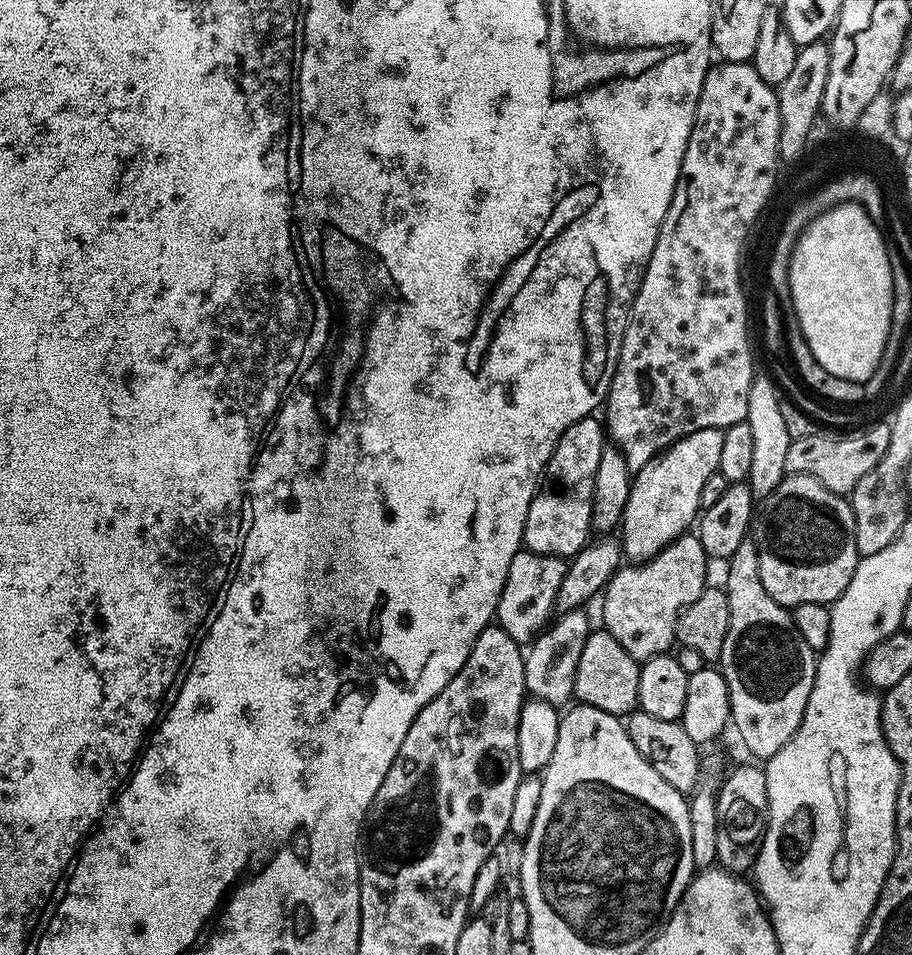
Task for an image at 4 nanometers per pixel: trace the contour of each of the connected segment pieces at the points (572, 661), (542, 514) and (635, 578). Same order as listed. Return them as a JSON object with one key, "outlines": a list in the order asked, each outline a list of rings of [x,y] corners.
{"outlines":[[[[585,609],[561,613],[529,645],[524,660],[524,687],[525,691],[535,699],[550,702],[557,708],[571,701],[578,661],[582,656],[586,638],[592,631],[592,625],[586,613]]],[[[595,415],[574,422],[556,443],[554,454],[544,469],[542,483],[526,514],[523,547],[529,552],[571,558],[589,543],[592,532],[594,470],[606,447],[606,428]]],[[[685,534],[670,542],[658,555],[652,556],[643,562],[632,562],[621,567],[613,574],[608,582],[608,587],[602,593],[604,599],[604,624],[603,627],[614,638],[622,642],[622,646],[631,656],[641,662],[649,660],[651,656],[663,656],[669,651],[671,644],[677,643],[676,623],[680,611],[709,583],[708,564],[710,557],[704,552],[702,542],[696,534]]]]}

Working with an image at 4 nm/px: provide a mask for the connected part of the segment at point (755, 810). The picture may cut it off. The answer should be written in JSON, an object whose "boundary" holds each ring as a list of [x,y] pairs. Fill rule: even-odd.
{"boundary":[[[756,762],[740,764],[720,782],[718,798],[718,850],[716,859],[726,872],[748,874],[756,867],[756,859],[768,829],[768,791],[766,774]]]}

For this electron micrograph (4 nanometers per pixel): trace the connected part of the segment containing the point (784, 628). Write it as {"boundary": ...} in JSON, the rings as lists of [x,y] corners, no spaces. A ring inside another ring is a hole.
{"boundary":[[[744,539],[726,560],[726,566],[728,573],[722,587],[730,602],[730,627],[726,630],[726,642],[722,642],[718,667],[730,690],[731,727],[736,727],[745,750],[752,755],[749,757],[767,762],[790,742],[802,722],[802,714],[806,714],[818,656],[806,646],[806,638],[798,634],[791,611],[766,594],[758,570],[755,539]]]}

